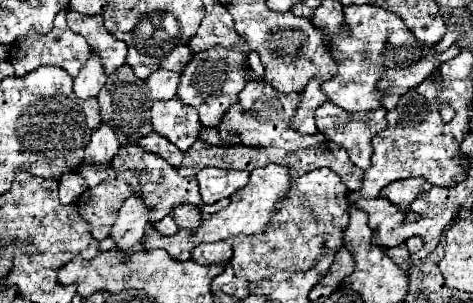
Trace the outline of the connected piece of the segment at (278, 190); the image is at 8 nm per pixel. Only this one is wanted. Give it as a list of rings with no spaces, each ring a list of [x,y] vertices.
[[[266,165],[266,167],[260,167],[260,169],[254,169],[250,173],[250,181],[246,187],[238,189],[232,197],[230,197],[230,205],[226,209],[222,209],[220,213],[214,213],[214,215],[206,215],[204,219],[204,225],[194,231],[194,233],[188,233],[188,231],[178,231],[174,233],[172,237],[164,237],[160,233],[156,233],[156,229],[152,225],[146,225],[146,231],[144,231],[144,247],[146,249],[166,249],[174,259],[178,259],[178,255],[182,251],[190,251],[194,249],[196,245],[200,243],[214,243],[214,241],[222,241],[222,239],[228,239],[230,235],[258,235],[258,233],[264,233],[264,229],[268,227],[268,221],[272,219],[272,213],[276,213],[276,203],[280,199],[284,199],[284,193],[288,193],[290,189],[290,183],[292,183],[292,177],[288,175],[288,169],[284,169],[282,165]]]

